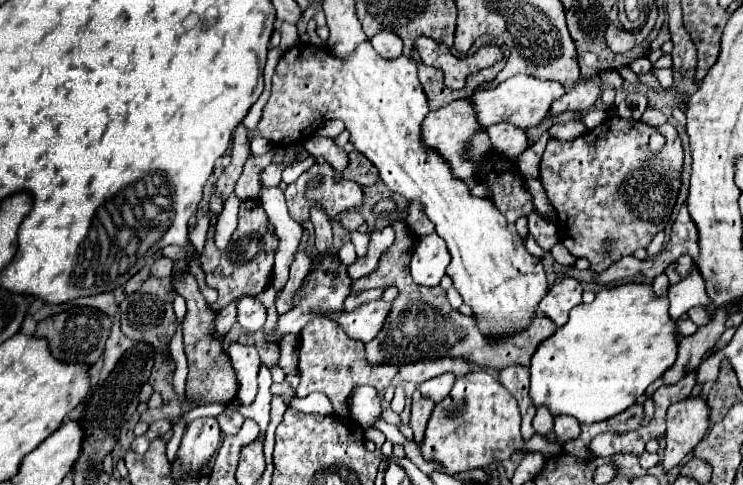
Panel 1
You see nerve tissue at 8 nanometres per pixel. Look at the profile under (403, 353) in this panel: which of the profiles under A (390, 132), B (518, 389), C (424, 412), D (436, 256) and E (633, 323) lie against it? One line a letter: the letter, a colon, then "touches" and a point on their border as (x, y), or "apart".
A: touches (501, 335)
B: touches (512, 364)
C: apart
D: touches (410, 272)
E: touches (539, 343)

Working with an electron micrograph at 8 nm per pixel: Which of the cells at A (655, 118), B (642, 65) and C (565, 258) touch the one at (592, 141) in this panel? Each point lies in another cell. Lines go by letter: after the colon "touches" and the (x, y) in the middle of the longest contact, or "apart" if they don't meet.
A: touches (652, 125)
B: apart
C: touches (567, 249)

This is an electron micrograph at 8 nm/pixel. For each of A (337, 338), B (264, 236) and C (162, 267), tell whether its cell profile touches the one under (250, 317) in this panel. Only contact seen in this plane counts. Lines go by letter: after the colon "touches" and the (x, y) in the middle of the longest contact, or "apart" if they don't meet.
A: apart
B: touches (247, 295)
C: apart

